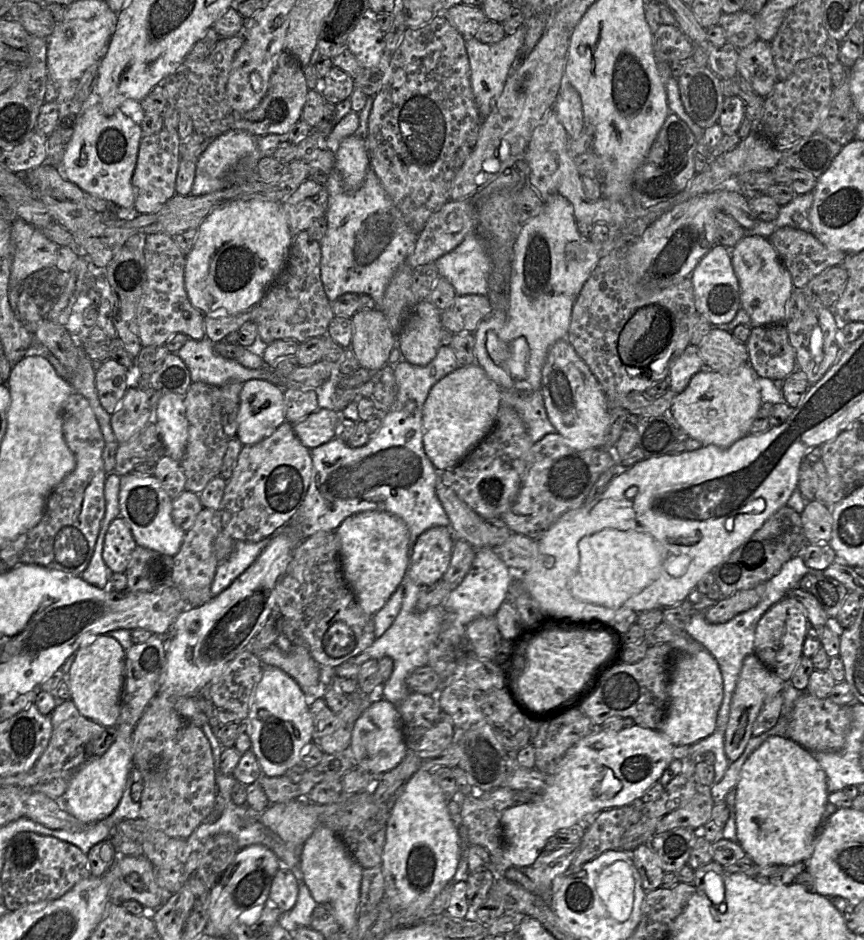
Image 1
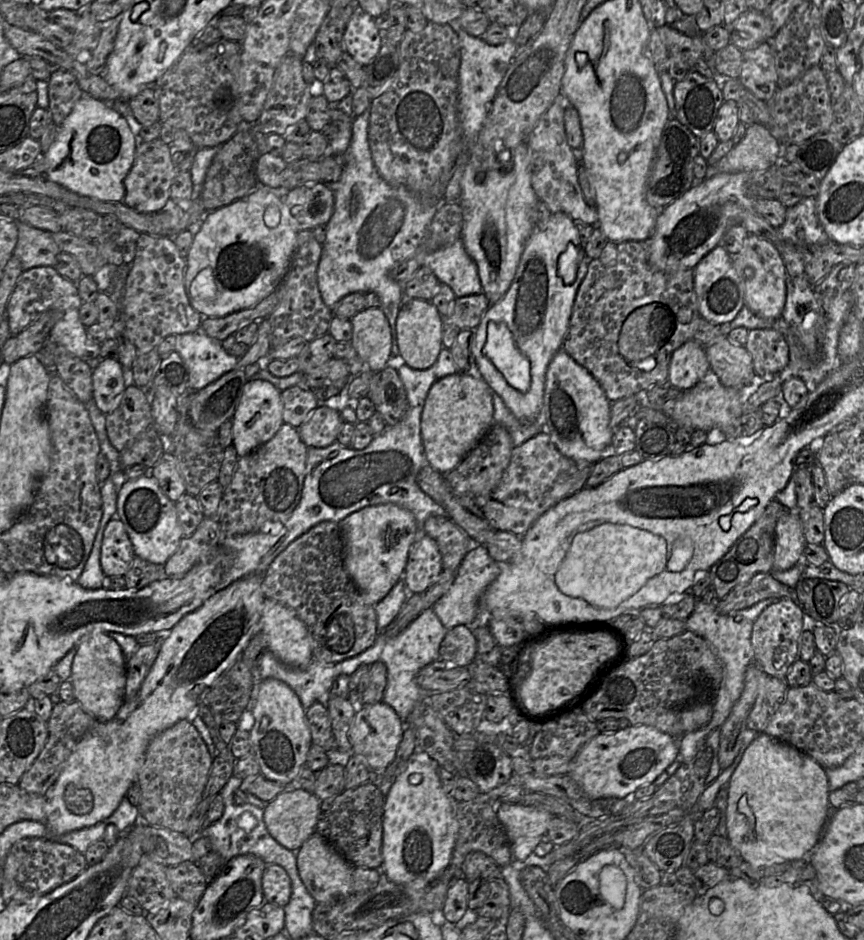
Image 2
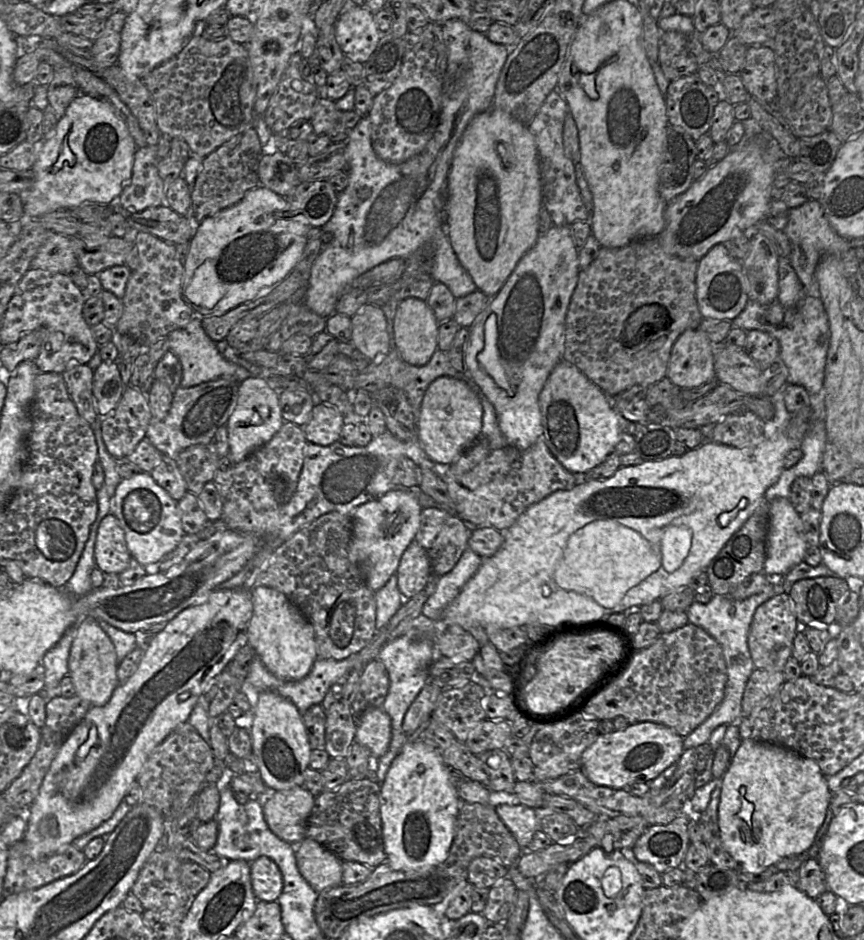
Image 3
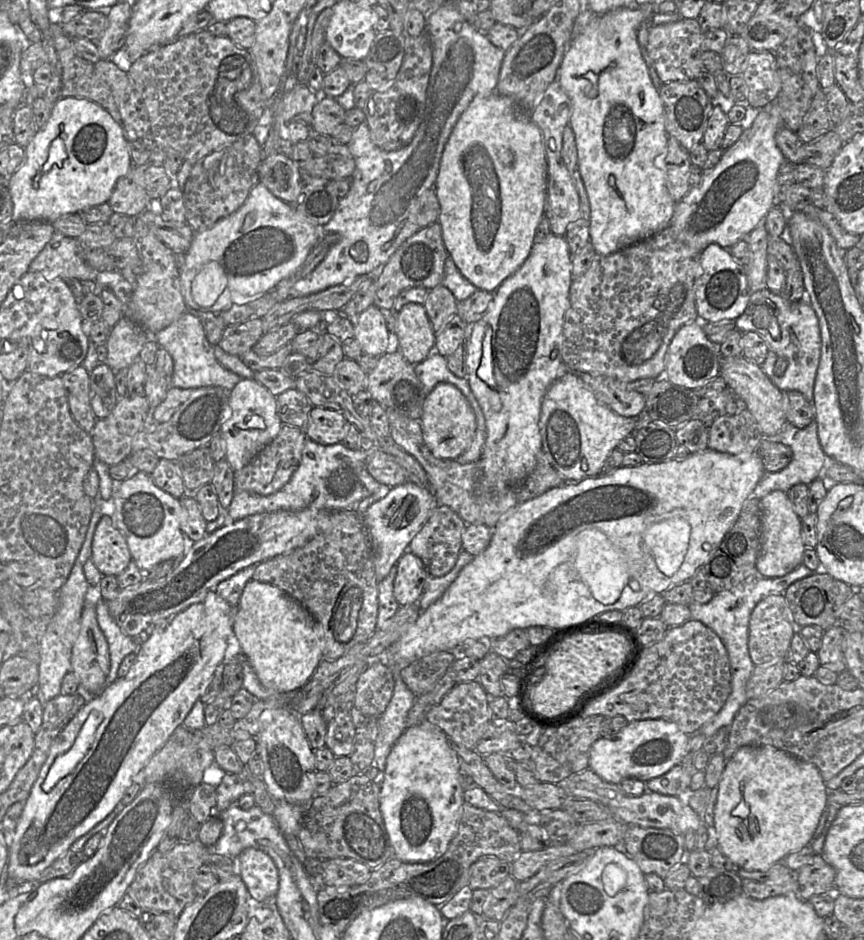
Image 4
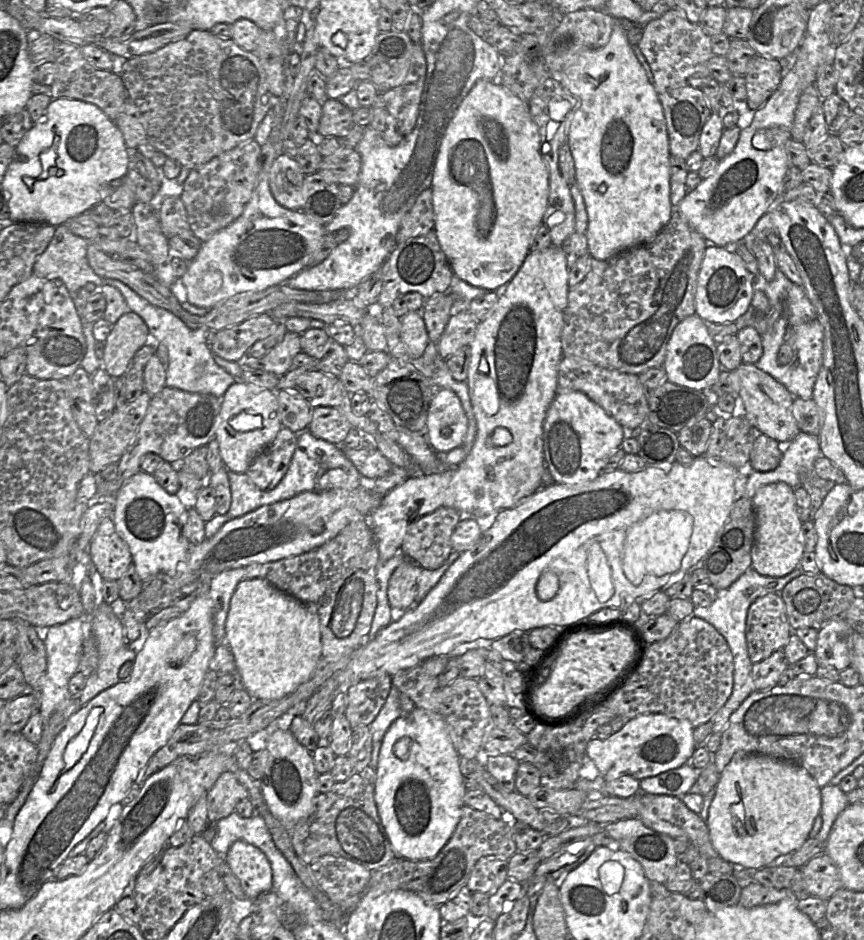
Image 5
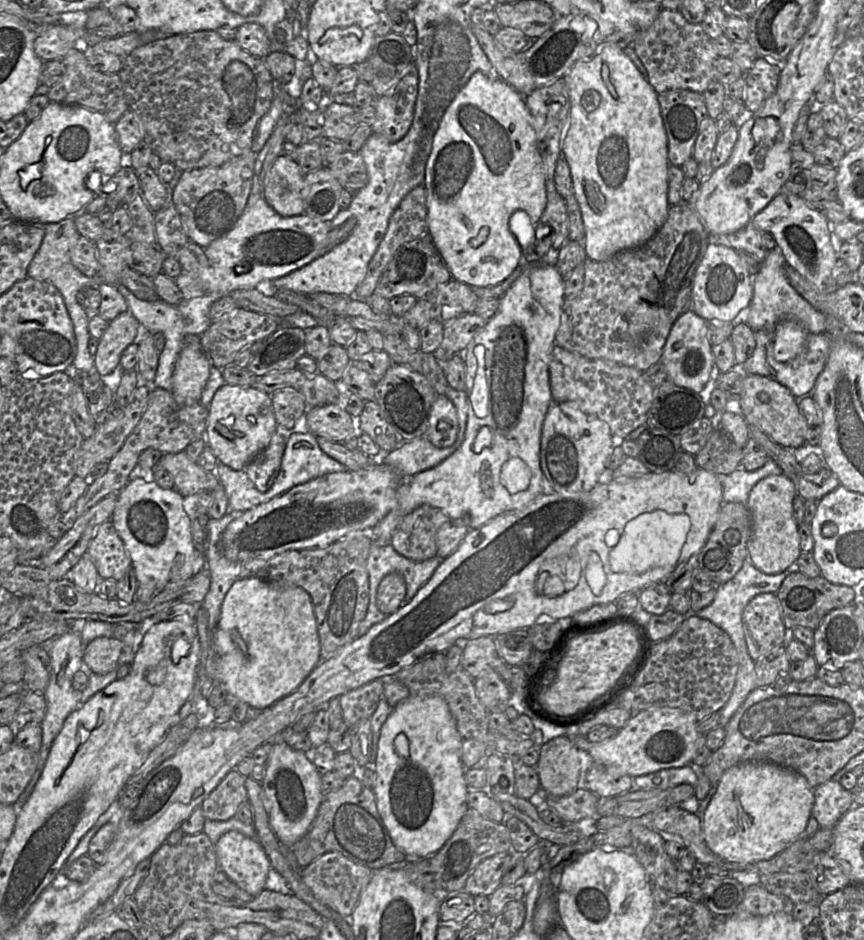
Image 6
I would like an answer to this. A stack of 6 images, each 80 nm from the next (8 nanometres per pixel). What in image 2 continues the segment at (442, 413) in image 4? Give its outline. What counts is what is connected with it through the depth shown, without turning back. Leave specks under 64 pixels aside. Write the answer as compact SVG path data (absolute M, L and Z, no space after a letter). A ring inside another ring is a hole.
M458 372L439 379L431 386L421 414L421 440L428 465L443 475L452 471L493 424L493 392L478 374Z

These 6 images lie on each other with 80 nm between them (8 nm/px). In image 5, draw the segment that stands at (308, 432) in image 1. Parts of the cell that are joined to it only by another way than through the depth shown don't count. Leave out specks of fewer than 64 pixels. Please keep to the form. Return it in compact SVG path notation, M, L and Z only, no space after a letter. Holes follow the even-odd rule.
M316 407L311 411L307 431L314 437L341 446L352 429L346 417L333 407Z

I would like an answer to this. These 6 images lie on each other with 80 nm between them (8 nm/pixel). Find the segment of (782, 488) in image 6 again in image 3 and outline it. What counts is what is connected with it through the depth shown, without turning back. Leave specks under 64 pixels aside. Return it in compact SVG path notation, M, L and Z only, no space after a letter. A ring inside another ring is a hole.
M777 497L770 502L766 539L766 560L763 572L785 575L804 561L808 548L800 514L788 498Z

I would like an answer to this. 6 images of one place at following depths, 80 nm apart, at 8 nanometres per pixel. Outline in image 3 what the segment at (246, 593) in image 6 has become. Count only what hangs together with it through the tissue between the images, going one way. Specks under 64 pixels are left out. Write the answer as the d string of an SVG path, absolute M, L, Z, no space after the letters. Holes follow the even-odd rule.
M255 585L250 589L253 614L245 631L245 642L251 646L265 667L277 678L298 681L304 678L318 659L314 629L300 609L283 593L276 589Z

